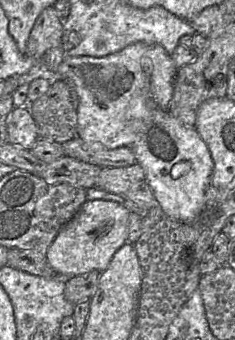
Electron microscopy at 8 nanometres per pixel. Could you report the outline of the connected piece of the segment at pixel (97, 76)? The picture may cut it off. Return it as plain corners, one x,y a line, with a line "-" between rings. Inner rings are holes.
133,43
124,49
105,57
65,56
58,66
57,80
71,80
78,96
77,137
85,142
98,142
108,149
131,147
138,131
138,120
149,111
149,99
162,110
168,110
173,95
175,77
178,68
167,51
158,44
-
148,57
152,61
152,72
147,75
141,65
141,59

